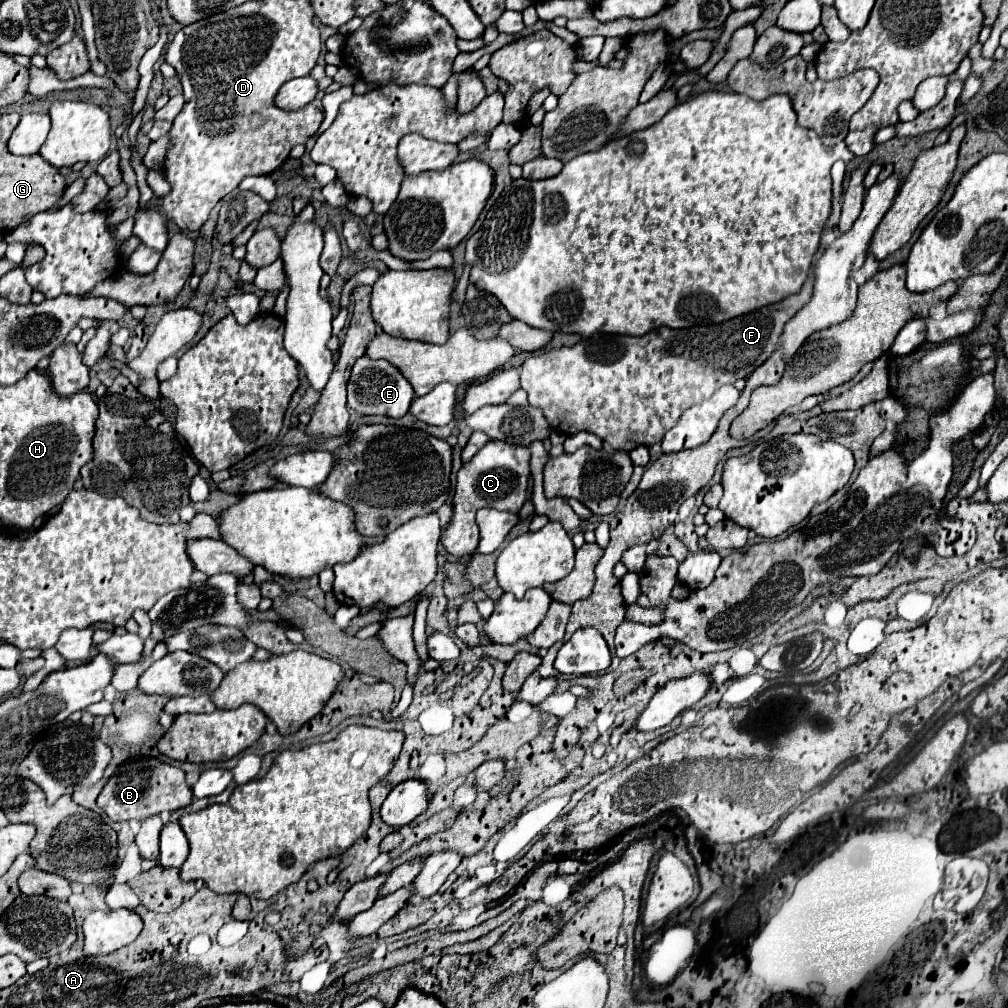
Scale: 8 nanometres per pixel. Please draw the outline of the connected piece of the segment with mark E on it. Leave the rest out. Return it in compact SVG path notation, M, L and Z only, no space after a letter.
M360 357L354 367L348 381L348 407L354 409L360 415L386 415L386 417L404 417L410 409L410 403L414 399L414 389L408 383L408 379L392 367L392 363L384 359L370 359Z

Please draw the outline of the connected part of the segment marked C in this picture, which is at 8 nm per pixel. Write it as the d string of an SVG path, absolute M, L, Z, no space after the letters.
M490 441L472 457L472 461L462 465L462 469L458 471L458 485L454 495L454 517L442 535L442 543L448 553L460 557L460 555L472 555L476 551L476 545L480 541L480 531L476 525L478 509L492 507L512 513L520 511L526 499L526 477L530 475L528 461L530 461L528 447Z

